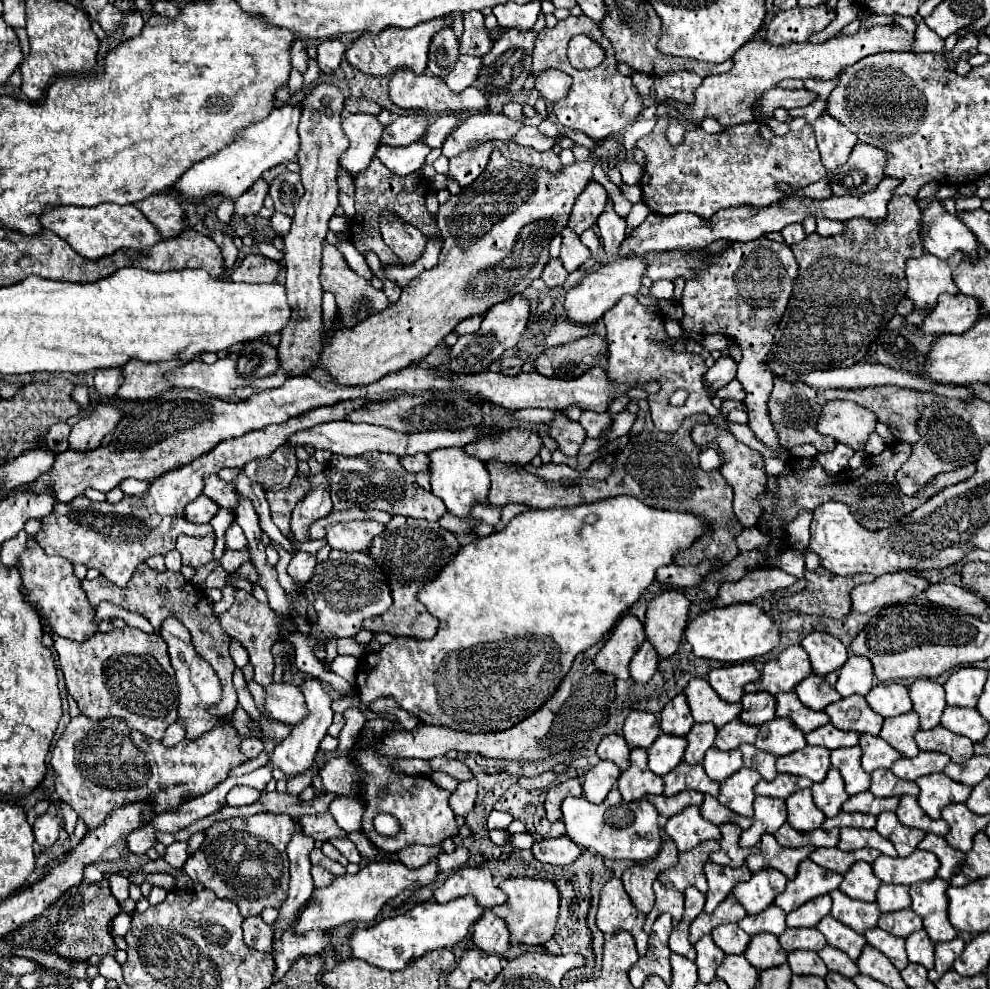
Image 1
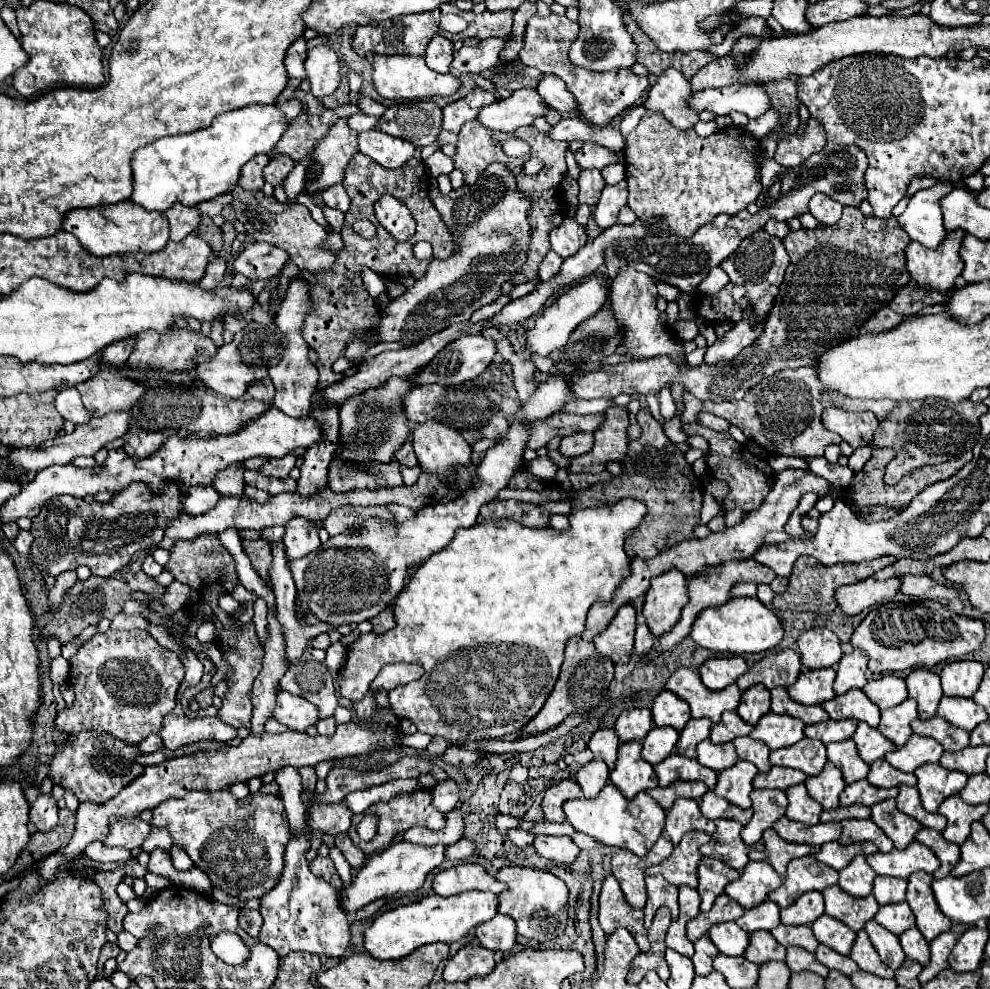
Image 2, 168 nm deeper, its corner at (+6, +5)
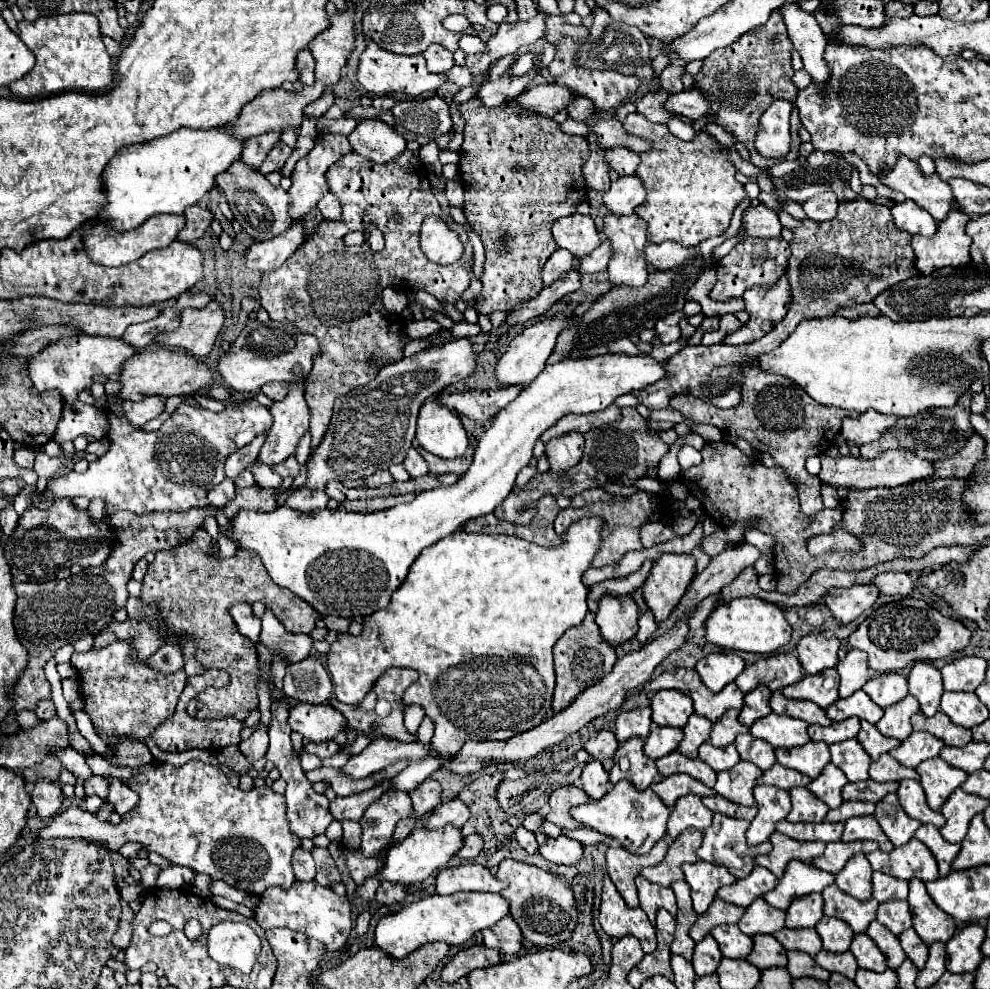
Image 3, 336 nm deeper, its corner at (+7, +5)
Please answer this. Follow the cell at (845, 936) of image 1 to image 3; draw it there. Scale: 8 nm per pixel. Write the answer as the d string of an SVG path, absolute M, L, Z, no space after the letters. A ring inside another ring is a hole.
M825 916L815 926L815 930L817 930L825 950L829 950L829 952L845 952L845 950L849 950L849 944L853 940L853 930L843 920L835 920L835 918Z

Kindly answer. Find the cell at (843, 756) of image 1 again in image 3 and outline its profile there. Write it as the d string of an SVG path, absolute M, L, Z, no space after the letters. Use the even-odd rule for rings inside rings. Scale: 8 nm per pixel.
M855 738L831 744L829 752L831 752L831 762L845 772L849 782L859 782L869 778L867 768L871 764L871 758Z

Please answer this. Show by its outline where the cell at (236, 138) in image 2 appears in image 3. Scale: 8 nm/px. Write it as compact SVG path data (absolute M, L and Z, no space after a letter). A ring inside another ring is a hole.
M217 126L209 130L181 128L177 132L171 132L169 136L161 136L151 142L131 144L127 148L121 148L117 156L109 160L109 166L103 172L107 204L97 214L97 218L107 220L117 230L133 230L155 214L183 214L187 206L197 204L205 194L211 192L211 188L215 188L215 178L221 172L227 172L229 166L241 158L243 146L245 140L241 140L233 132L227 132L225 126Z

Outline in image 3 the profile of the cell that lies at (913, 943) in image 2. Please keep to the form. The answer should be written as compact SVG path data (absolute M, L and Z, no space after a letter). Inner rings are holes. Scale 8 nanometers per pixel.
M909 928L905 934L899 936L901 946L907 954L907 958L921 970L927 962L927 944L917 936L917 932L913 928Z

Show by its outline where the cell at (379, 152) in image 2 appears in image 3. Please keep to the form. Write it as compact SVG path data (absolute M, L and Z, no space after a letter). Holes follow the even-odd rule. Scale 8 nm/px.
M359 120L357 128L347 138L353 152L377 164L385 164L405 150L405 140L381 120Z

